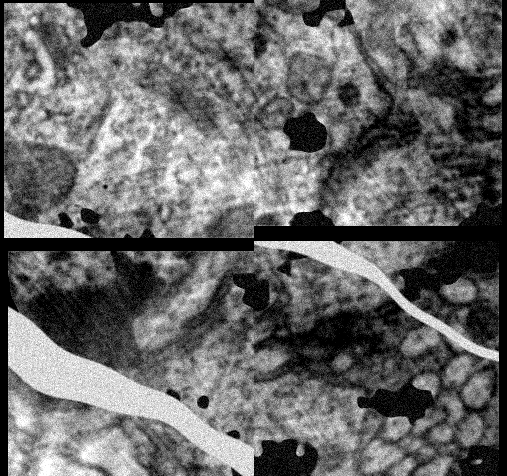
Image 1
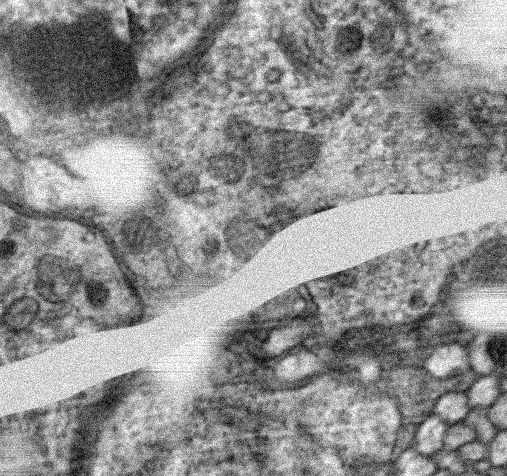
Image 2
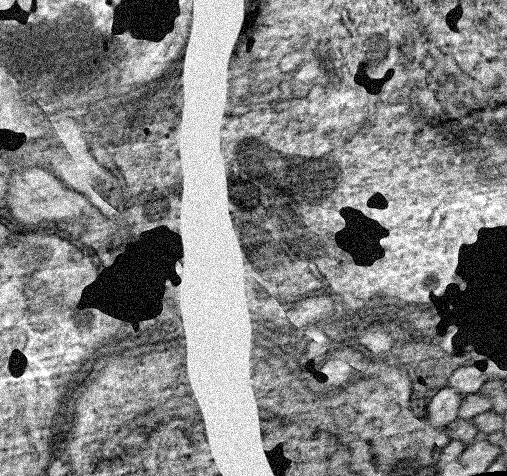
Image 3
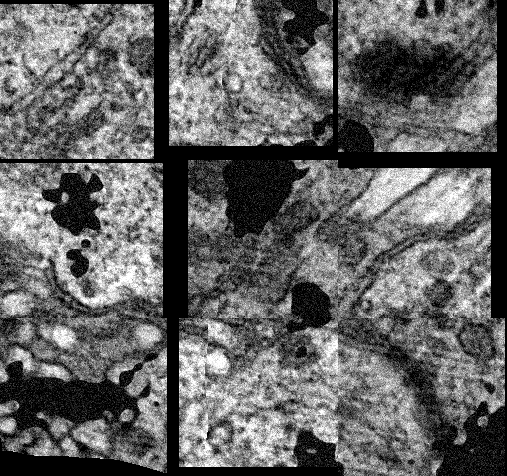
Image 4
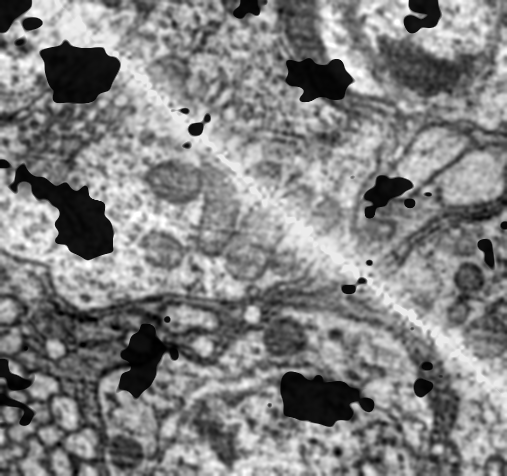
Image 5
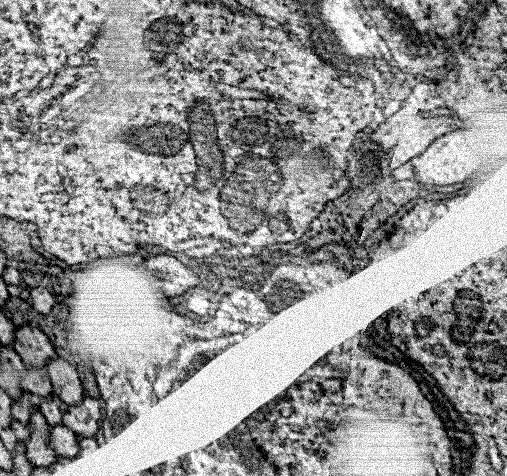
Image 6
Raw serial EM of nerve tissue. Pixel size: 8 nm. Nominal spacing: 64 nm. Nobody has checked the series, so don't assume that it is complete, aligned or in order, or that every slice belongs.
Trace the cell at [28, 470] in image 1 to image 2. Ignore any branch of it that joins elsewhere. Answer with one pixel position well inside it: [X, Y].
[9, 175]

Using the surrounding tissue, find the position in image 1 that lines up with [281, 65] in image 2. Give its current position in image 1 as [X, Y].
[40, 58]

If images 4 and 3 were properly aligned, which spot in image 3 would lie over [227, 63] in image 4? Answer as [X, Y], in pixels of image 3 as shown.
[299, 43]

